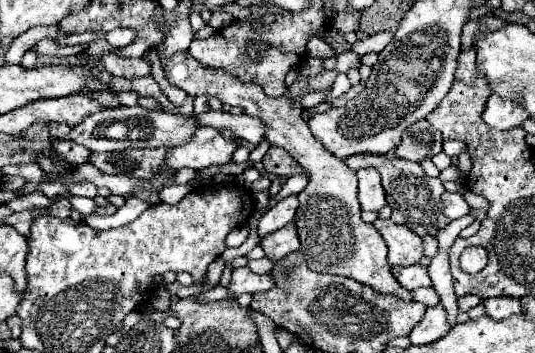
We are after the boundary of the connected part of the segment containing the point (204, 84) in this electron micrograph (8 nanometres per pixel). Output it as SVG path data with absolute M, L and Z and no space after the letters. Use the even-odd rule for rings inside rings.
M179 52L171 56L167 60L165 76L173 86L183 88L193 98L213 96L219 98L223 104L241 106L245 114L261 118L267 124L269 144L285 148L305 168L305 172L309 174L309 184L299 194L299 210L295 214L295 224L299 230L301 252L305 254L305 262L311 270L347 276L371 286L377 292L393 294L405 302L411 302L411 292L403 290L391 274L391 268L387 264L387 246L381 234L371 224L365 224L361 220L355 172L351 172L345 160L335 158L335 154L331 154L319 140L313 138L307 122L301 118L303 110L295 106L295 98L269 98L259 86L251 82L241 82L239 78L223 70L205 70L189 52Z

